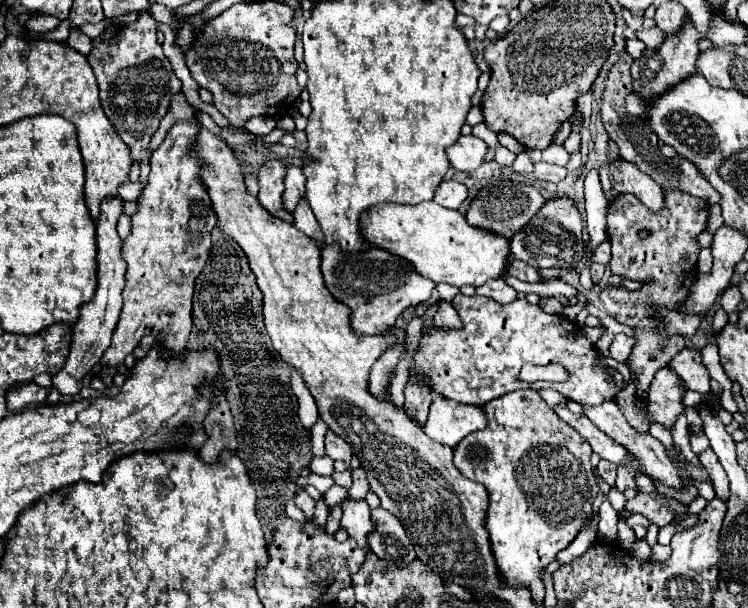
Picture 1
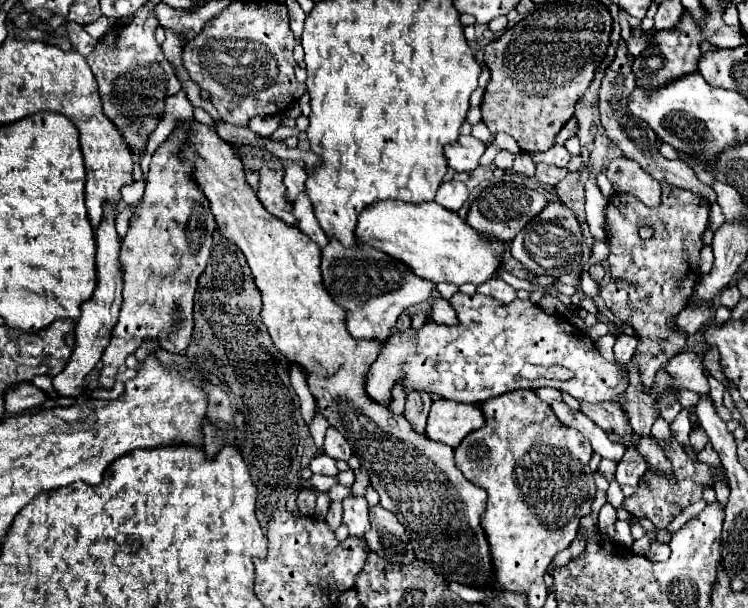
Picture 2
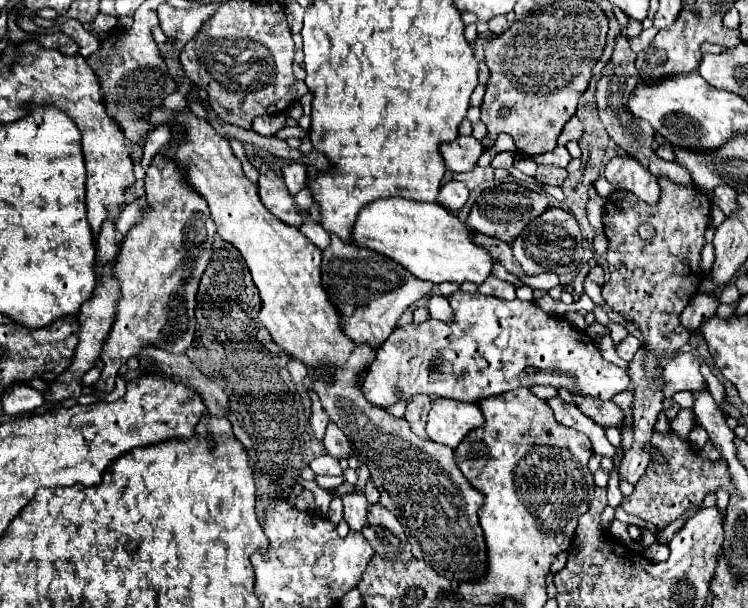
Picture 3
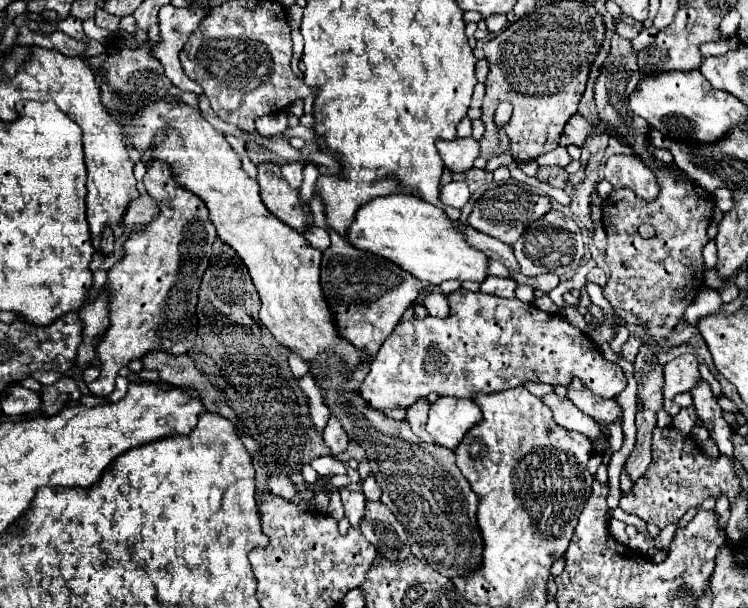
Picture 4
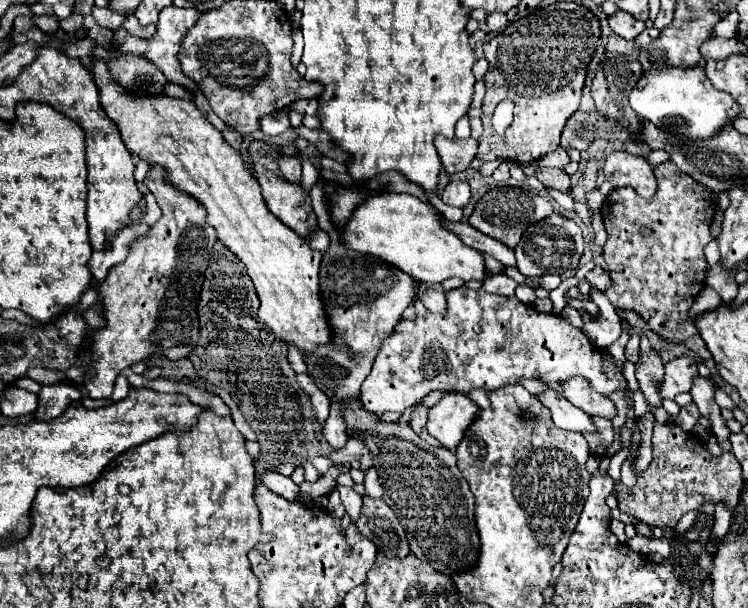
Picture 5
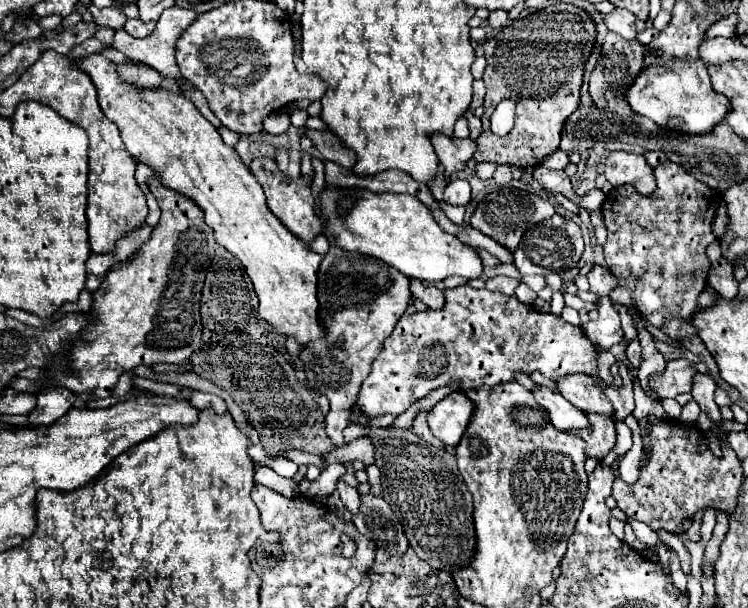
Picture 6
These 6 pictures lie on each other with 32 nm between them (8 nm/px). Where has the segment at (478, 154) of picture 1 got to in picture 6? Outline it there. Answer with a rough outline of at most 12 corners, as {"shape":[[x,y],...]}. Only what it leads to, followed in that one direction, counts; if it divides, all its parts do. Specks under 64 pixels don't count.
{"shape":[[430,136],[440,164],[448,174],[466,168],[476,152],[470,138]]}

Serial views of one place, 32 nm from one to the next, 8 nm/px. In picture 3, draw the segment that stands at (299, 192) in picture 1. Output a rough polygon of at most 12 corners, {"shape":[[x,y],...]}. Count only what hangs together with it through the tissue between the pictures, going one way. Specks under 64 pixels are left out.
{"shape":[[284,164],[282,176],[288,190],[298,194],[306,180],[306,166]]}

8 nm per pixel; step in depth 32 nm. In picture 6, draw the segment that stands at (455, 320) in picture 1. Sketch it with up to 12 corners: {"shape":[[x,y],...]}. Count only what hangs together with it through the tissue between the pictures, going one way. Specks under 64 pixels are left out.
{"shape":[[410,278],[410,292],[428,308],[442,308],[444,294],[438,284]]}

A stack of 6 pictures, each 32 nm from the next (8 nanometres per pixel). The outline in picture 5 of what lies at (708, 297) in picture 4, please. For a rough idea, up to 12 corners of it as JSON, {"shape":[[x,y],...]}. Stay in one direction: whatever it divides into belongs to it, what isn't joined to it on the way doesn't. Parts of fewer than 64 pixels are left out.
{"shape":[[702,288],[692,306],[690,320],[696,314],[718,308],[722,300],[716,290]]}

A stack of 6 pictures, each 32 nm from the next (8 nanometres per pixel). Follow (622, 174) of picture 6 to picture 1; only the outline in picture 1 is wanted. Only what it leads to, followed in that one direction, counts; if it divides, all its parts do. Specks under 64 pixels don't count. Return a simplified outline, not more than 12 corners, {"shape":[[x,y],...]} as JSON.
{"shape":[[610,164],[612,188],[634,194],[654,212],[664,206],[662,188],[636,164]]}

